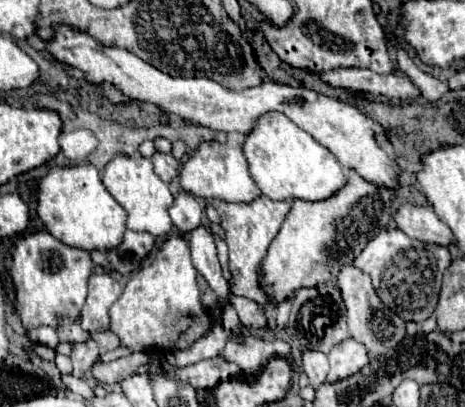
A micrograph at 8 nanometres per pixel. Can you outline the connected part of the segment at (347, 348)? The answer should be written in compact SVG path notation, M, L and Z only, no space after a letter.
M347 339L339 345L335 345L329 353L331 371L327 375L327 381L341 381L345 377L351 377L353 373L361 371L371 361L371 355L367 347L355 339Z

